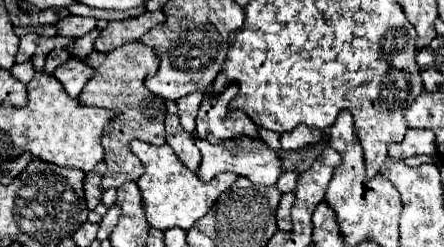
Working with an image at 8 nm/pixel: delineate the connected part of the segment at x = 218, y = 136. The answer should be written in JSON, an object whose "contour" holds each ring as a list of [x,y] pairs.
{"contour":[[[226,87],[220,99],[212,99],[206,93],[196,121],[196,135],[200,139],[206,139],[210,143],[218,143],[224,139],[238,139],[242,135],[250,139],[260,139],[258,127],[248,117],[242,117],[242,113],[228,111],[228,103],[234,97],[236,87]]]}

